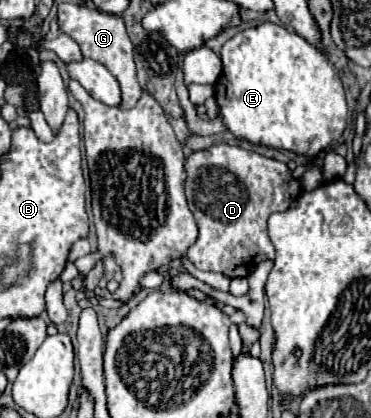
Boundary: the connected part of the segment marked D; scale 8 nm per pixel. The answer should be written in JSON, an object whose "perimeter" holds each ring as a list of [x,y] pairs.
{"perimeter":[[[215,144],[209,150],[193,152],[185,162],[185,172],[187,204],[199,226],[199,238],[187,252],[195,268],[245,278],[259,262],[275,258],[267,236],[267,218],[273,212],[285,212],[293,202],[287,164],[239,146]]]}

